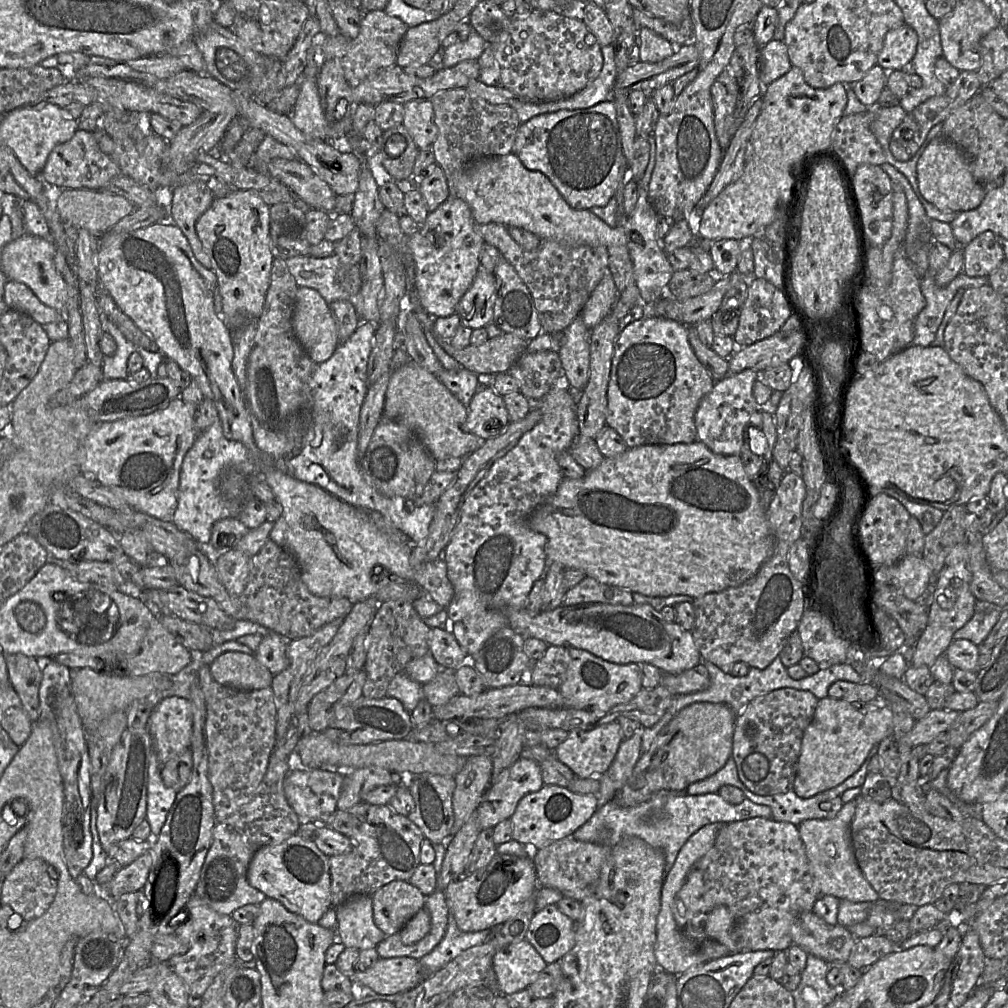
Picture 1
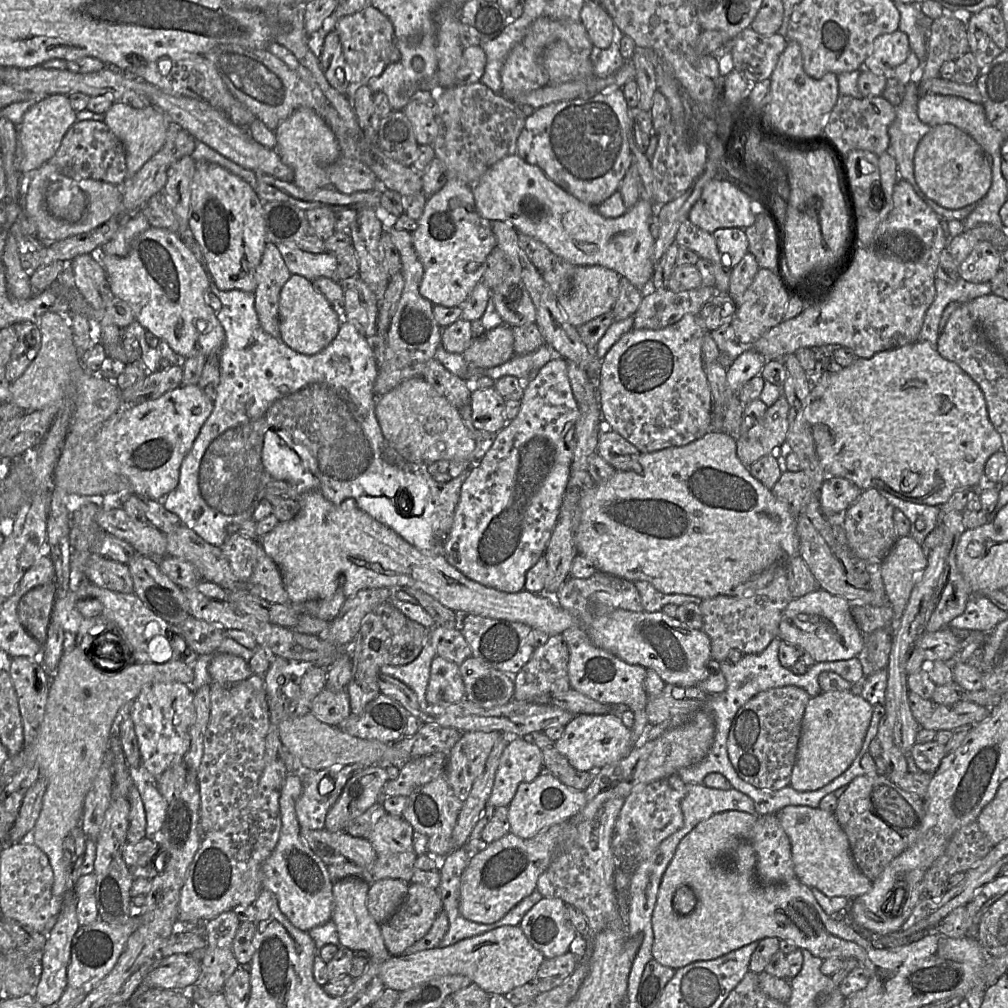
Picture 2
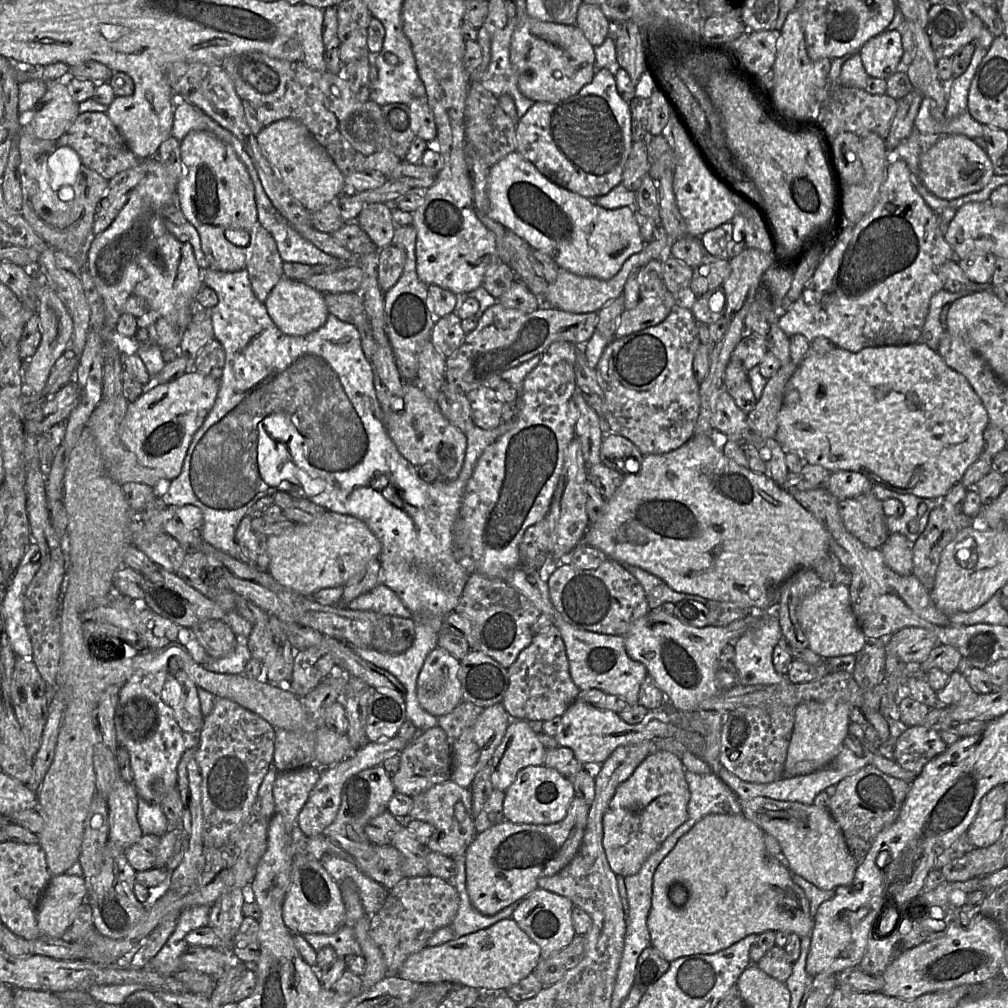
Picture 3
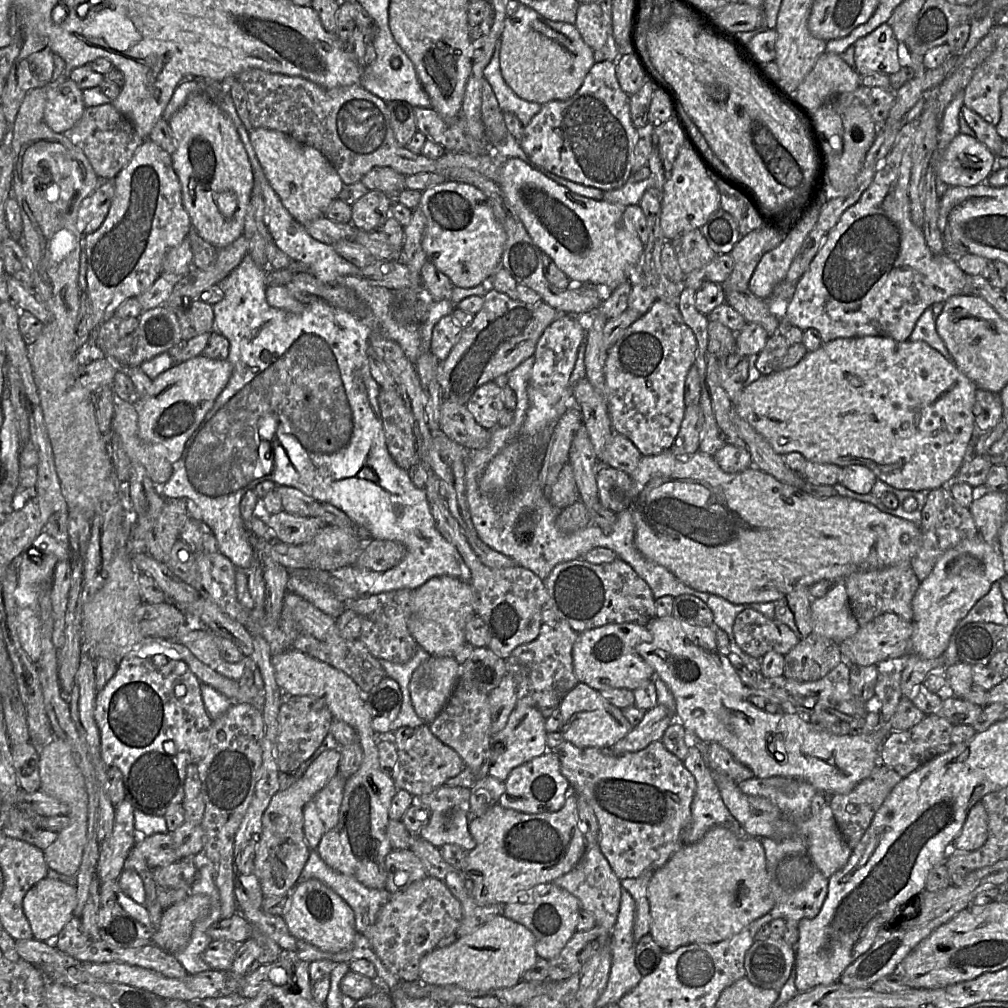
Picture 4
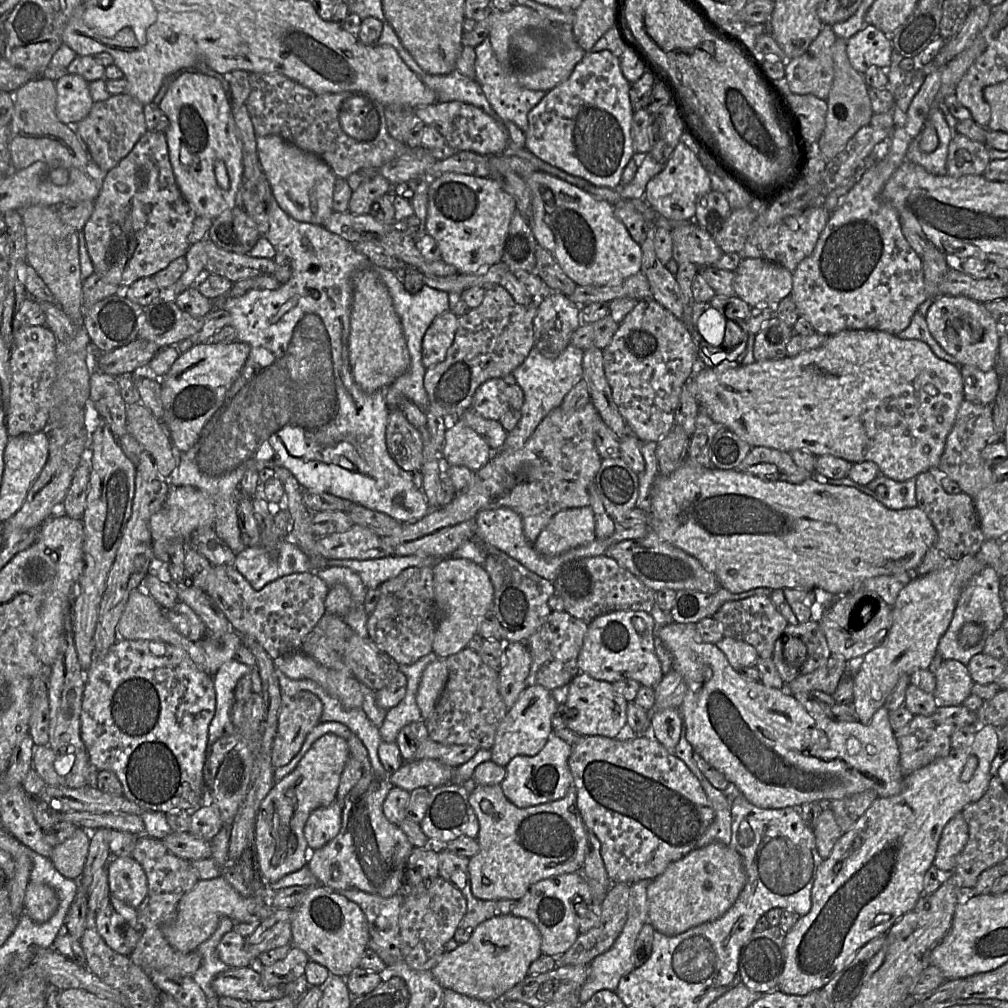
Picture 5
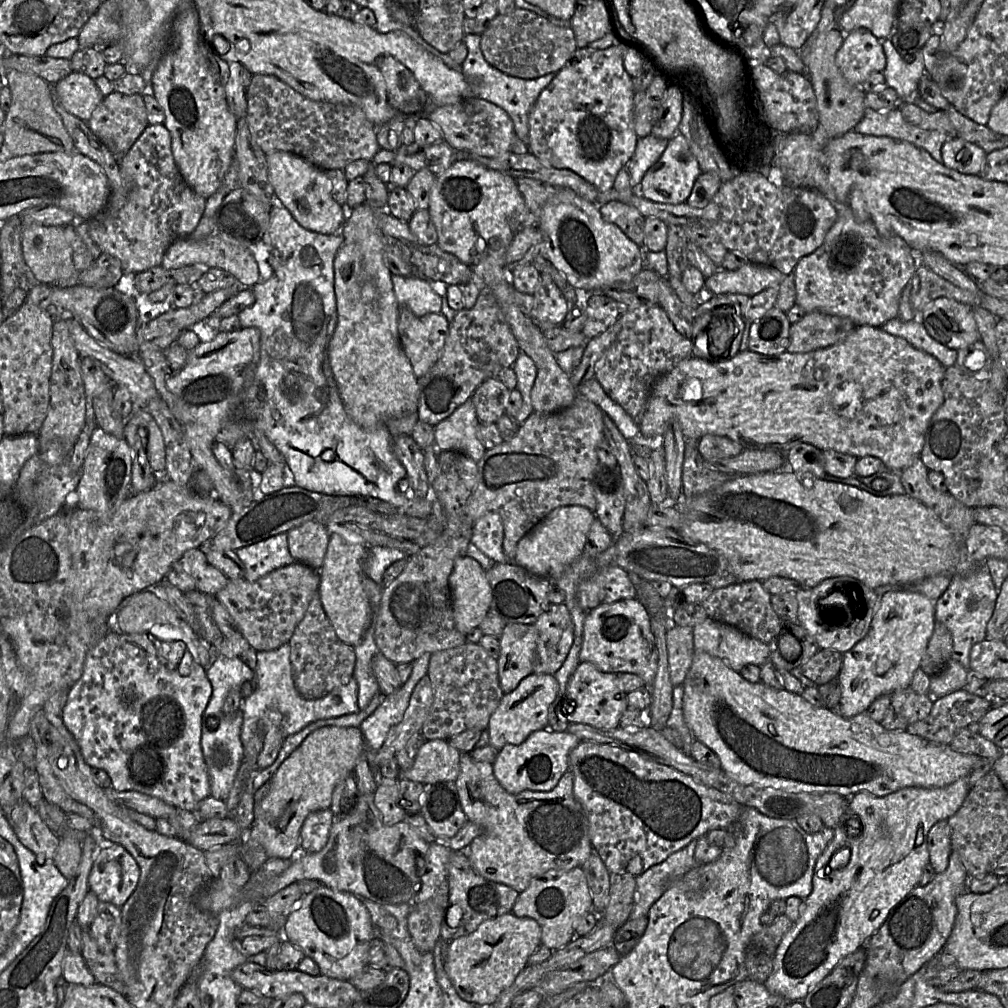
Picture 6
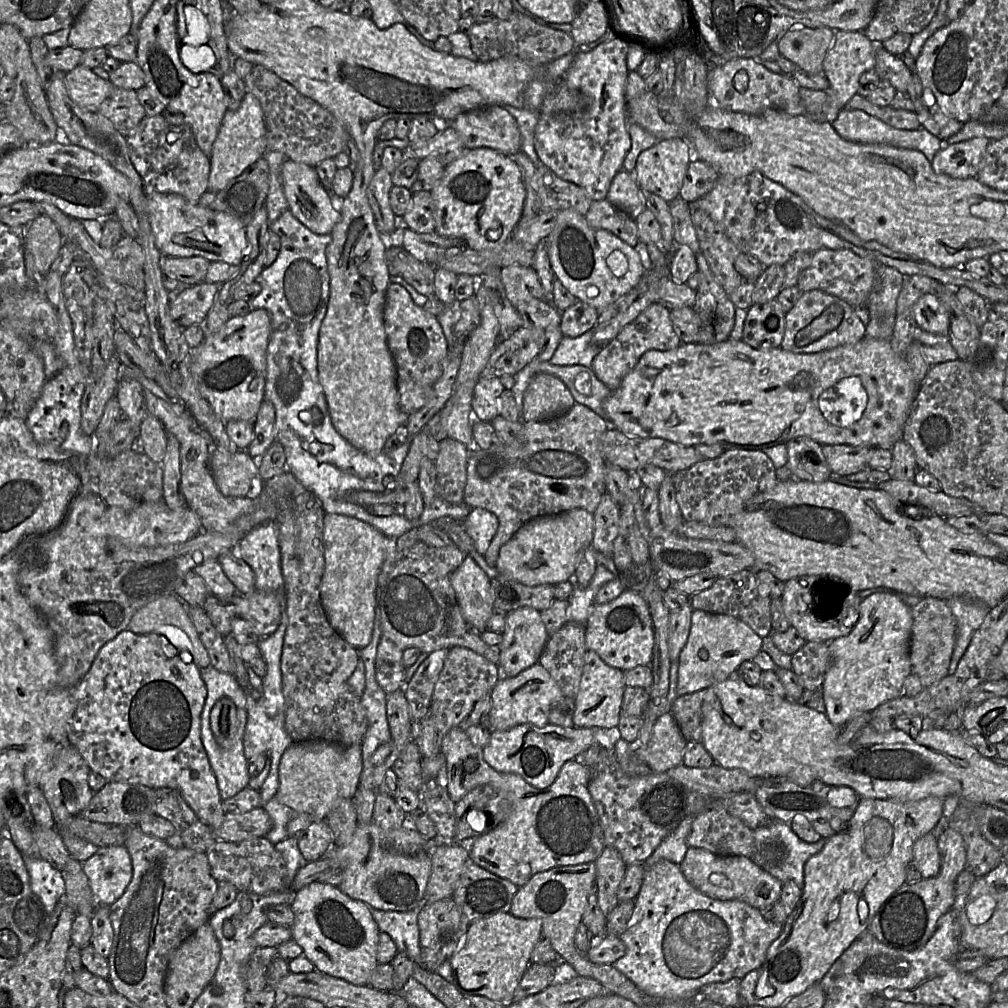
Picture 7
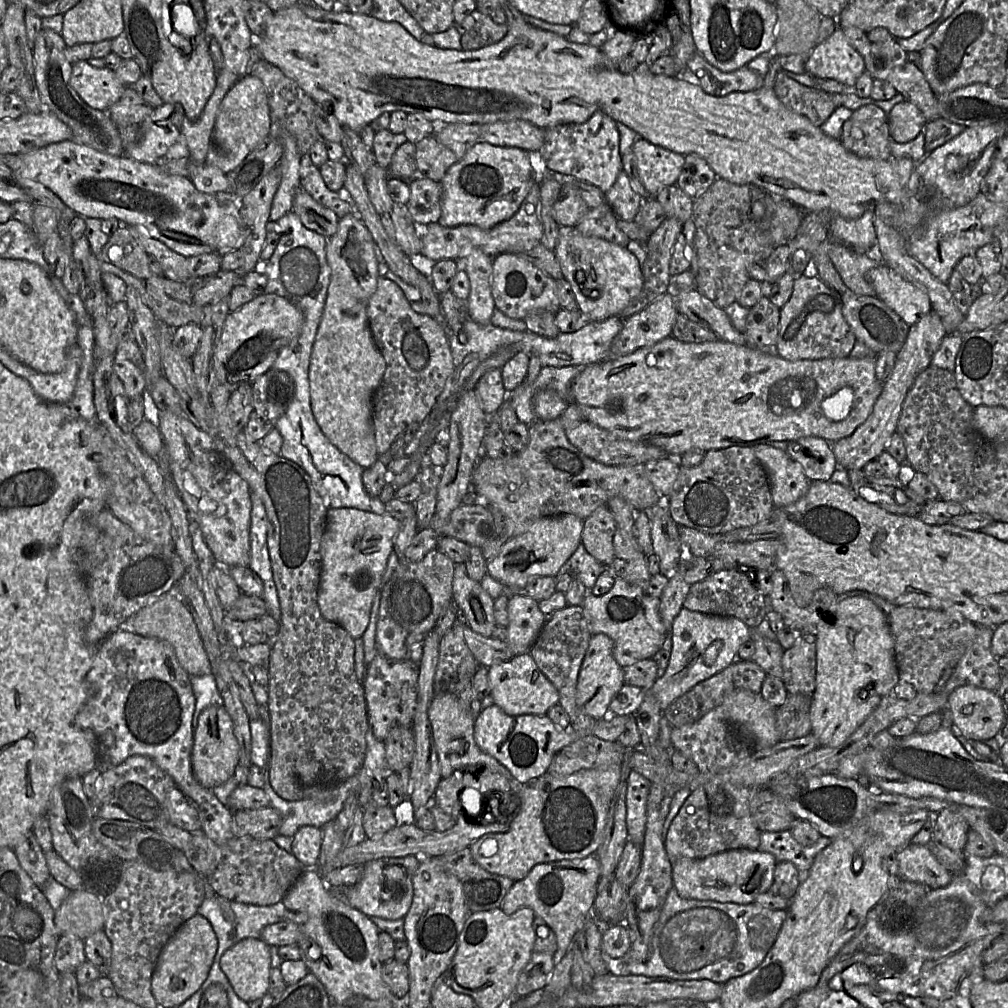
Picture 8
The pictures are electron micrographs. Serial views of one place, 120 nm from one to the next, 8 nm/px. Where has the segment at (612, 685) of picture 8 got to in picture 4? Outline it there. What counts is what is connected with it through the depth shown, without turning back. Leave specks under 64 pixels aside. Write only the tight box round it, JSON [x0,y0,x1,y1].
[559,682,633,749]

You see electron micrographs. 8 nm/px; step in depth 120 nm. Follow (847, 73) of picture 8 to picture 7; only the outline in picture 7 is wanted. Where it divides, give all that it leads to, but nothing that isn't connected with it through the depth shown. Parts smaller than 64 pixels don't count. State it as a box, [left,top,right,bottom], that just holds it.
[809,30,875,123]

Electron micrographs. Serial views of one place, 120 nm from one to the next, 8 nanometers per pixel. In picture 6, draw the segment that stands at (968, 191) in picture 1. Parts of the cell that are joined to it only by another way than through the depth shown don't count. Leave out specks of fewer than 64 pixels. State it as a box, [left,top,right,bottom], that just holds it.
[942,137,986,175]

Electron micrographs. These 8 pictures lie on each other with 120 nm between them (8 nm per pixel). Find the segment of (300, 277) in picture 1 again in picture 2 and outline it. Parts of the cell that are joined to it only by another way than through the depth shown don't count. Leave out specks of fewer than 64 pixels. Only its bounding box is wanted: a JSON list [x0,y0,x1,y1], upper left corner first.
[276,243,337,281]

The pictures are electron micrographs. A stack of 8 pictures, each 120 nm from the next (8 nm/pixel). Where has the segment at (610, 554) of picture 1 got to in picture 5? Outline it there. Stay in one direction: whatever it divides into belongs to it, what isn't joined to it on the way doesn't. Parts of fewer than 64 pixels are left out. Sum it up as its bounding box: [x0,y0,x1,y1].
[648,457,937,595]

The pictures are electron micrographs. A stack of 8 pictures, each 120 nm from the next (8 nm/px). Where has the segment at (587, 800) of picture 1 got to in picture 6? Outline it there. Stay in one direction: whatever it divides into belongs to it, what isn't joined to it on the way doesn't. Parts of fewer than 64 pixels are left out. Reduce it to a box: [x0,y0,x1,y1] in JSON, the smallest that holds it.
[492,728,580,794]

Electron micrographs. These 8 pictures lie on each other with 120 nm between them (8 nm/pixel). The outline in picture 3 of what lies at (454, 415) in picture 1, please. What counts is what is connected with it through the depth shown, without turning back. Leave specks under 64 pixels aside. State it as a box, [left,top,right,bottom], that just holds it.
[383,383,467,481]

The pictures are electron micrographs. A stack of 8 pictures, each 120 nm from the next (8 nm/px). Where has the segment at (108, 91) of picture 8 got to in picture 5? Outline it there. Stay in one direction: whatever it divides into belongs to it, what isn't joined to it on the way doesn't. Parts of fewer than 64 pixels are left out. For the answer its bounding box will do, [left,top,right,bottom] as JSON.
[56,74,94,127]

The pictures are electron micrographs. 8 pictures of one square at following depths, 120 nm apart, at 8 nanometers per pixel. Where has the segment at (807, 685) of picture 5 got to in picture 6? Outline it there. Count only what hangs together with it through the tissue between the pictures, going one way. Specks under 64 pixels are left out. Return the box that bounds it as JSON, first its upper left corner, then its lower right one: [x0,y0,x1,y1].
[800,649,842,687]

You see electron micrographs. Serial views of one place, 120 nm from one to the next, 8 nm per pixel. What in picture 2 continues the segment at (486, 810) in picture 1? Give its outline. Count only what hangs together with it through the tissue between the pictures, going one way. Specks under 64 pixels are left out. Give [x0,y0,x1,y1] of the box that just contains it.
[488,737,541,808]

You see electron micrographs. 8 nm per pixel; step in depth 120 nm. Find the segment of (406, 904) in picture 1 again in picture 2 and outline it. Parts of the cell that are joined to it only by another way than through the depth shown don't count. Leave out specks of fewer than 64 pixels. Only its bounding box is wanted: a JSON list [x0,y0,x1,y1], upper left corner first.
[367,878,409,925]

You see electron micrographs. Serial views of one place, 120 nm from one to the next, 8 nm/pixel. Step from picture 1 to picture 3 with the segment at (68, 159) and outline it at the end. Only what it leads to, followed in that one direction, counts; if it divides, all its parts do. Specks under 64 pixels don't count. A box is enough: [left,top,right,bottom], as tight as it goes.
[56,112,140,181]

